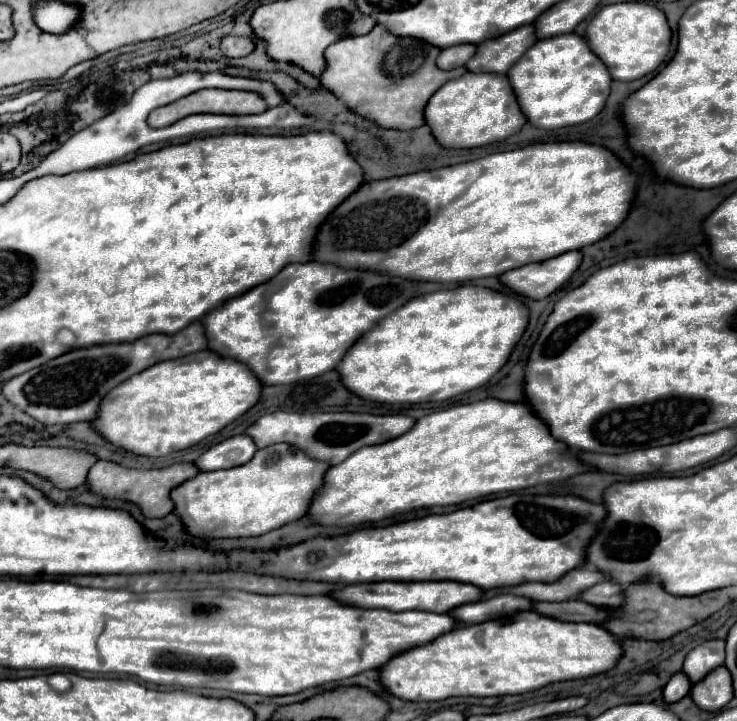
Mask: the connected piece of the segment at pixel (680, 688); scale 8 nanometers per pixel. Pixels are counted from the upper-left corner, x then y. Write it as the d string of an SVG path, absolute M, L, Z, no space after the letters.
M676 673L670 681L668 681L668 685L664 687L664 701L666 703L676 703L676 701L680 701L682 697L686 697L688 695L688 691L690 691L690 681L688 681L688 677L684 677L684 673Z

